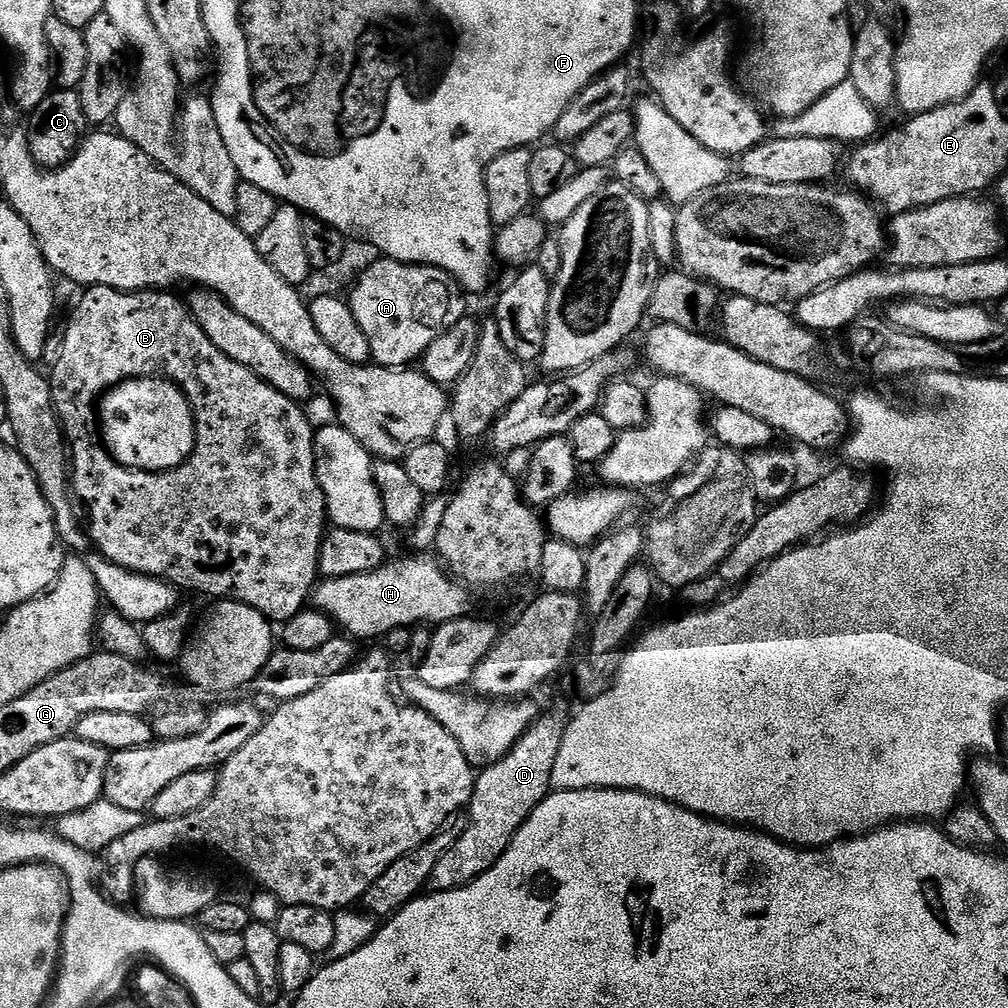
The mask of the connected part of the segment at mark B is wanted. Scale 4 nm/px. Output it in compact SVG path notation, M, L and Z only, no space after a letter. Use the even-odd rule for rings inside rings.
M94 286L85 291L85 296L76 304L68 325L64 328L64 337L60 340L60 349L56 352L56 361L50 371L52 386L52 408L60 420L60 427L64 429L64 438L68 446L70 457L70 488L75 499L88 507L86 516L86 531L89 541L95 551L104 556L110 563L124 567L138 575L163 578L175 589L185 592L201 592L204 596L217 596L217 601L235 600L238 604L245 604L258 610L270 622L283 622L294 618L294 614L305 611L310 597L318 583L320 576L320 547L326 535L326 513L328 507L324 501L324 492L316 477L316 438L314 427L304 417L304 412L297 401L286 394L271 388L246 366L238 366L234 358L226 358L206 334L202 334L202 326L193 318L188 305L168 290L149 290L147 292L119 292L110 286ZM159 378L177 384L184 391L192 407L192 414L196 419L196 445L190 458L177 468L169 472L138 472L130 468L123 468L104 447L98 435L98 401L110 388L116 387L124 380L146 380Z

